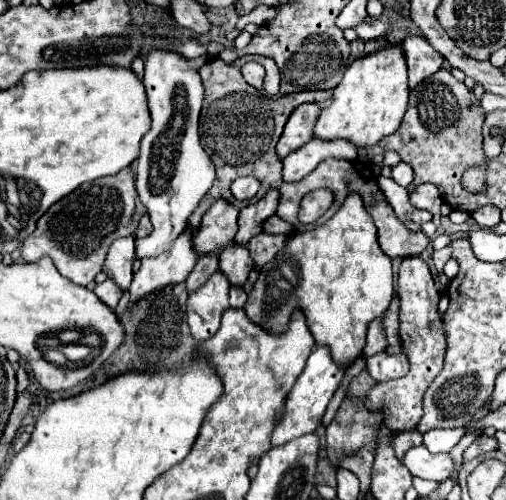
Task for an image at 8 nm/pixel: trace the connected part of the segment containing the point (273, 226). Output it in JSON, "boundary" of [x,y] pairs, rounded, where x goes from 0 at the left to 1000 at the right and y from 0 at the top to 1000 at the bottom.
{"boundary":[[[538,430],[538,434],[530,434],[526,442],[522,442],[522,462],[526,466],[561,466],[561,470],[569,470],[569,466],[577,466],[577,454],[565,446],[565,442],[557,442],[549,430]]]}

